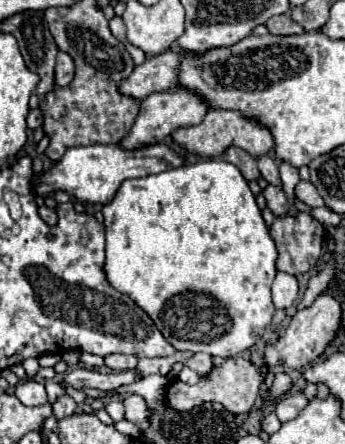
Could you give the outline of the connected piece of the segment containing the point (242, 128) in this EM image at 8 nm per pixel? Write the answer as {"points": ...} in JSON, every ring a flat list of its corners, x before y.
{"points":[[209,110,201,124,189,126,189,128,179,128,171,136,173,136,175,144,179,144,187,152,191,152,195,156,201,156,201,158,223,156,229,146,237,146,237,148,245,150,247,154,251,154,253,158,259,158,259,156,267,154,275,144,273,136,267,128,259,126,253,120,243,118,239,112,233,112,233,110]]}

